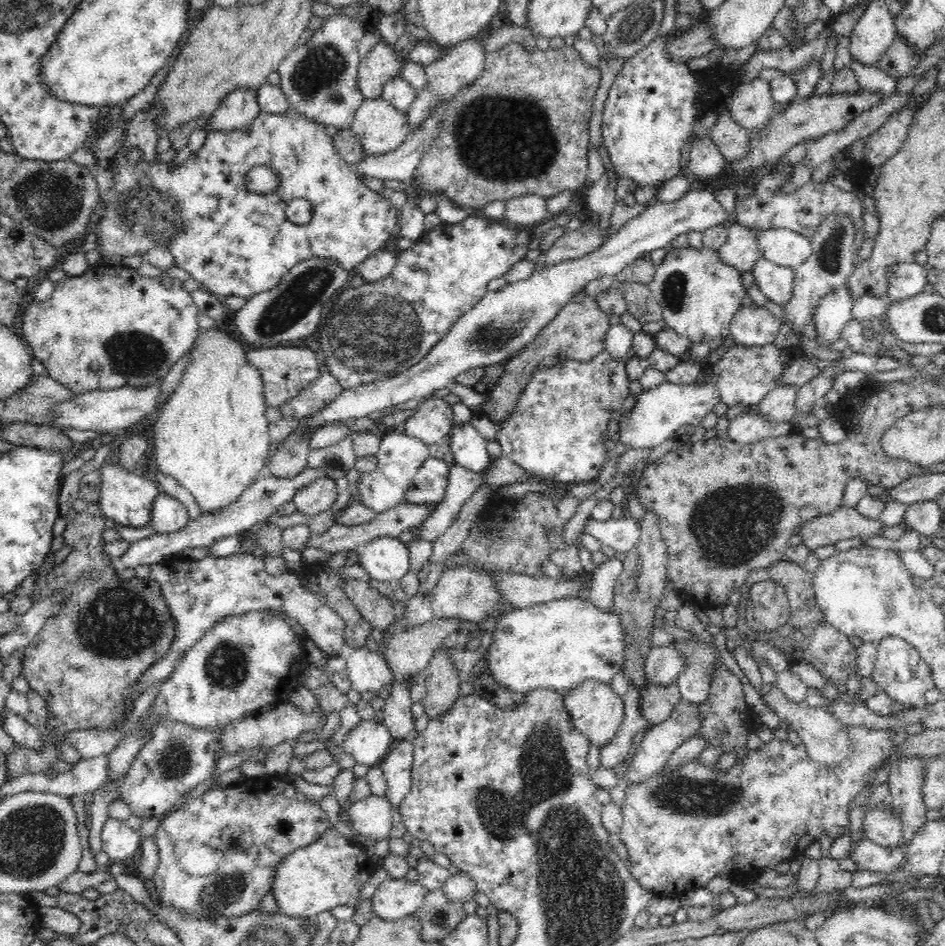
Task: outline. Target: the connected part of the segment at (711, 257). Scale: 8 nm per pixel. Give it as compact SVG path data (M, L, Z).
M705 245L700 250L690 246L670 247L656 269L654 280L647 285L662 309L665 324L694 344L706 344L716 338L730 340L730 324L747 295L738 269L722 262L719 250Z

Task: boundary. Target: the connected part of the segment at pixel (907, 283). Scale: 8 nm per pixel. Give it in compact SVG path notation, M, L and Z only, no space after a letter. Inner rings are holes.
M912 263L896 264L888 270L888 297L889 303L910 298L924 290L929 283L925 267Z

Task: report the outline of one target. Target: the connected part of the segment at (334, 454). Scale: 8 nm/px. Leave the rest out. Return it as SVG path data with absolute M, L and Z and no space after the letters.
M346 435L340 442L327 448L310 449L306 467L323 468L325 476L336 480L344 478L355 467L356 461L352 436Z

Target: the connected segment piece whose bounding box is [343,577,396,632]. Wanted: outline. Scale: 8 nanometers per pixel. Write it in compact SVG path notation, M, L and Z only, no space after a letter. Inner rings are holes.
M351 577L344 579L343 582L346 597L373 628L384 632L394 626L396 610L390 598L383 596L364 581Z

